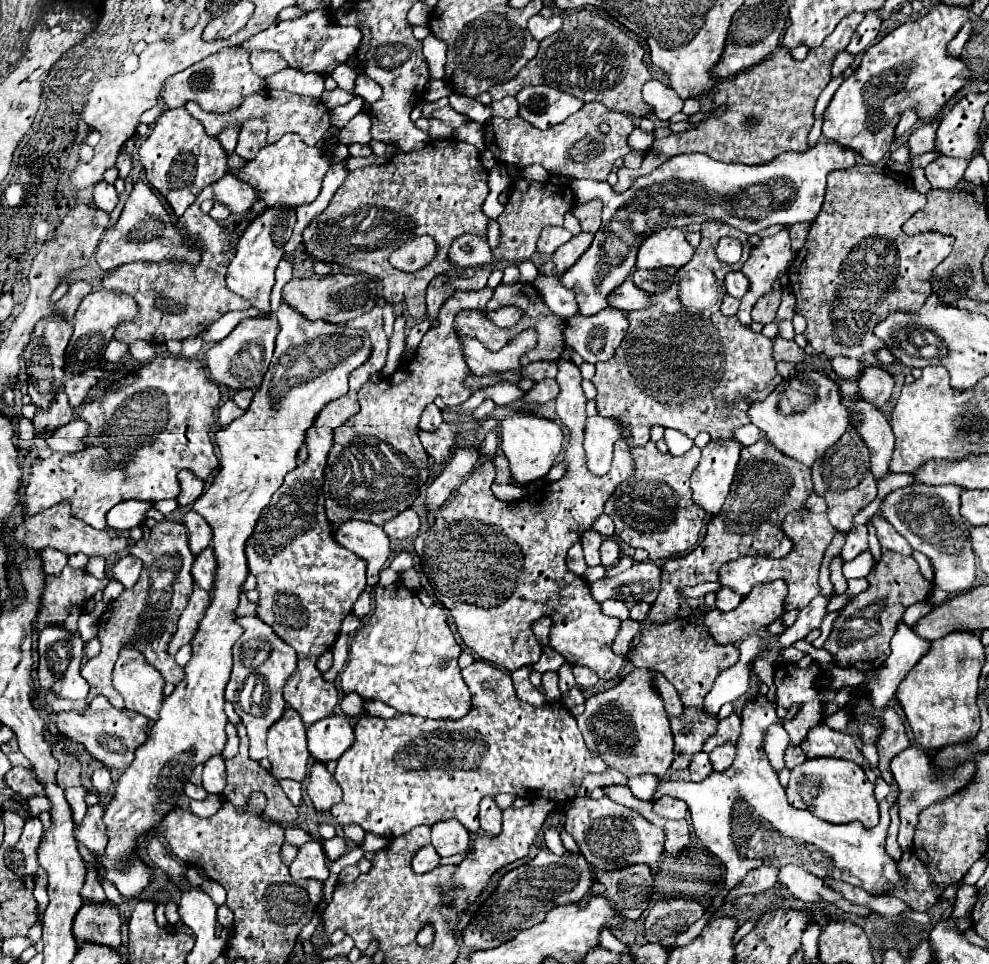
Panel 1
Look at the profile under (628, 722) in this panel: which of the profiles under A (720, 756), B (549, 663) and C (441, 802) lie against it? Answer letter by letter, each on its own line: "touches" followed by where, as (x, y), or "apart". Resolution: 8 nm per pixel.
A: apart
B: apart
C: touches (587, 745)

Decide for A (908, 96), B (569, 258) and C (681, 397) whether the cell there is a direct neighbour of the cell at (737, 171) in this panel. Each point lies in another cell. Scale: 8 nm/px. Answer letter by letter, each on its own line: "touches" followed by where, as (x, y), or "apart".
A: touches (842, 144)
B: touches (580, 256)
C: touches (727, 225)

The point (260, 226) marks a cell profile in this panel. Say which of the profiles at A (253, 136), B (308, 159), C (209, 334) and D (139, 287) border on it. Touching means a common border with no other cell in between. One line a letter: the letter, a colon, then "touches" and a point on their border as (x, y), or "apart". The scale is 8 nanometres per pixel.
A: apart
B: touches (283, 205)
C: touches (258, 309)
D: touches (236, 292)

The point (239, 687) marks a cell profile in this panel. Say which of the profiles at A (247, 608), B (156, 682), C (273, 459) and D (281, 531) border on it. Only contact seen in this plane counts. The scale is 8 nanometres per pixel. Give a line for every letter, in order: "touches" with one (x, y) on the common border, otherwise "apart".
A: touches (245, 615)
B: apart
C: touches (232, 655)
D: touches (287, 644)

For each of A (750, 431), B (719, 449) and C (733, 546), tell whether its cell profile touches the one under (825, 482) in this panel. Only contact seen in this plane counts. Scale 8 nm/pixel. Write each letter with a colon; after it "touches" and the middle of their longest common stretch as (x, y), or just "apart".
A: apart
B: apart
C: touches (811, 479)

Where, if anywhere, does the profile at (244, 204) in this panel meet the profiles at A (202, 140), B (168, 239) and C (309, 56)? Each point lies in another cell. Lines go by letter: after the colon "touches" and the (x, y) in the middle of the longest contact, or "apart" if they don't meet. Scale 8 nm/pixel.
A: touches (221, 178)
B: apart
C: apart

